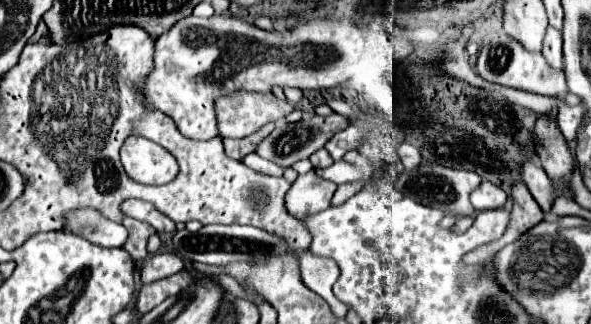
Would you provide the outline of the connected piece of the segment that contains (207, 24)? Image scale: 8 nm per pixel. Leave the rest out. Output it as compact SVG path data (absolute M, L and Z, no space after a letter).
M187 16L179 20L171 30L163 32L157 38L155 48L155 68L147 76L143 86L145 98L153 104L153 108L161 110L163 114L171 116L183 136L209 140L217 136L215 124L215 108L213 100L231 94L233 90L255 90L255 92L271 92L271 86L295 86L301 90L317 90L317 88L335 88L349 78L355 76L359 70L361 54L365 50L365 36L367 28L351 22L351 20L309 20L299 24L295 30L289 32L265 32L257 26L247 24L241 18L231 16L217 16L211 18L195 18Z

